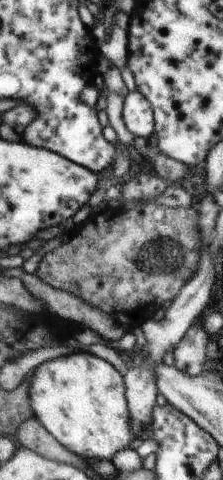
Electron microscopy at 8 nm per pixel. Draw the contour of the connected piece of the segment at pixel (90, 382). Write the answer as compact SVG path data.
M75 351L44 362L29 377L35 416L74 454L88 460L113 461L118 452L136 447L125 375L110 362L87 351Z

